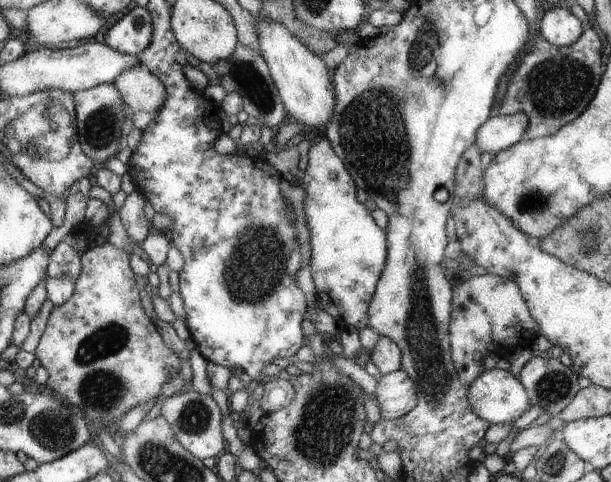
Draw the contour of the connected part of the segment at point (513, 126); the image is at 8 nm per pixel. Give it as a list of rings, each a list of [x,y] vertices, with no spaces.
[[[522,112],[510,116],[493,114],[492,118],[479,128],[475,137],[476,146],[480,148],[481,154],[489,152],[496,156],[522,139],[527,124],[528,117]]]

